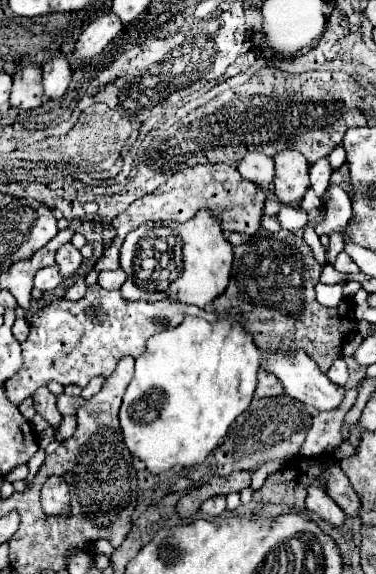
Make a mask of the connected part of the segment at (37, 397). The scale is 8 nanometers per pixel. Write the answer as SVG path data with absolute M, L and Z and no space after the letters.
M39 388L35 394L33 394L33 406L37 410L37 414L41 414L43 418L47 418L53 426L59 426L61 422L61 414L55 406L55 396L45 388Z

